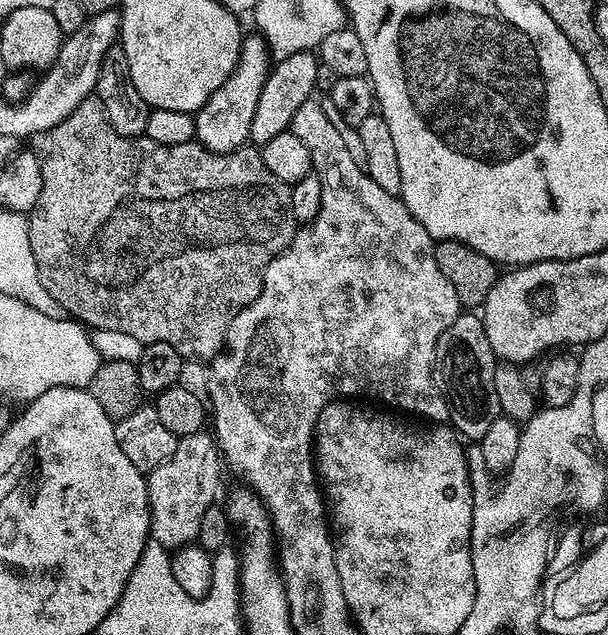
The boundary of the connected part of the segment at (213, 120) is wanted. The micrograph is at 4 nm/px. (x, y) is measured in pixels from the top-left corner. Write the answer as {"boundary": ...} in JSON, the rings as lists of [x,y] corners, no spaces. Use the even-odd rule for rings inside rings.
{"boundary":[[[259,35],[245,36],[238,55],[238,63],[230,79],[226,79],[226,83],[222,83],[222,87],[218,87],[218,91],[214,91],[214,95],[210,95],[210,99],[194,115],[195,140],[212,153],[235,153],[241,148],[251,135],[250,123],[253,122],[254,113],[258,108],[258,99],[267,81],[269,70],[270,54],[264,38]]]}

